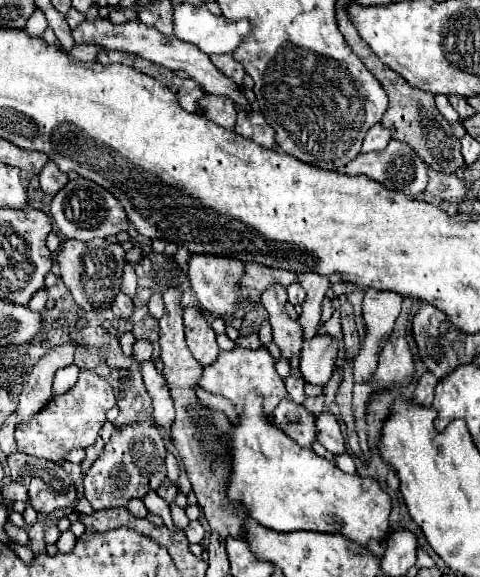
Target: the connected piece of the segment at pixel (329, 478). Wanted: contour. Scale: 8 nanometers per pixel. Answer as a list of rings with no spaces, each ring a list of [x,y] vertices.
[[[256,393],[246,397],[244,413],[240,415],[238,425],[232,431],[232,475],[228,483],[230,499],[240,499],[250,517],[260,525],[290,533],[290,531],[318,531],[318,533],[340,533],[360,547],[368,547],[368,541],[382,543],[390,531],[388,515],[390,515],[390,495],[380,487],[374,477],[348,475],[340,471],[336,465],[328,463],[324,457],[316,455],[314,449],[304,449],[290,437],[286,437],[280,429],[270,425],[268,417],[262,415],[262,399]]]

